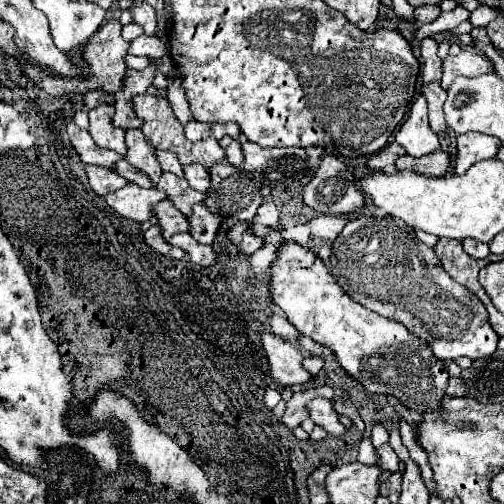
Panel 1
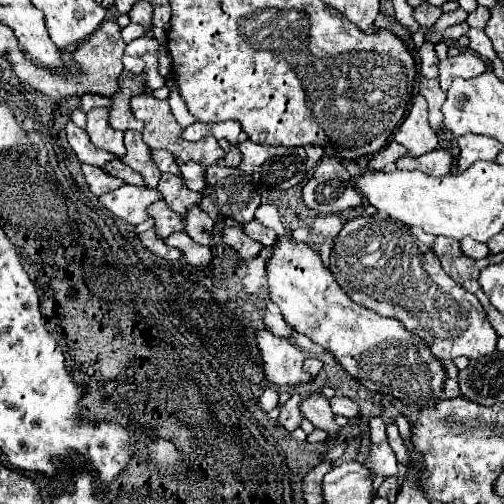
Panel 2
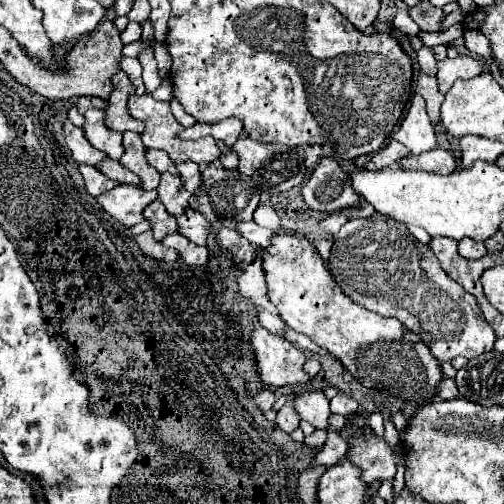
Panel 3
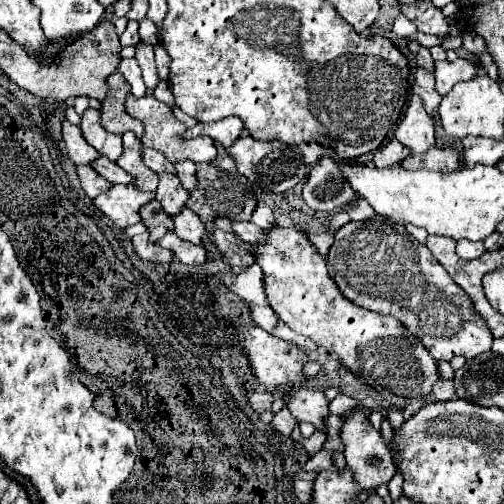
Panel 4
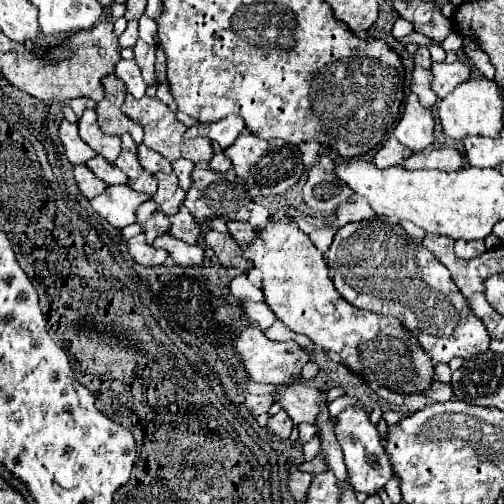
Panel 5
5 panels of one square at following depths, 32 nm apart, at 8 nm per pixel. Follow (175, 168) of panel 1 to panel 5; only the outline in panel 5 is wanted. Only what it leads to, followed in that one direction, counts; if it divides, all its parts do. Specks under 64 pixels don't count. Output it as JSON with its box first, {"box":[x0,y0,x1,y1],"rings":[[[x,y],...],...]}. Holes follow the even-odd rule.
{"box":[138,144,172,174],"rings":[[[144,144],[138,146],[138,162],[150,174],[154,174],[154,172],[166,172],[168,174],[168,172],[172,172],[170,162],[166,158],[162,158],[160,154],[152,152],[150,148],[146,148]]]}

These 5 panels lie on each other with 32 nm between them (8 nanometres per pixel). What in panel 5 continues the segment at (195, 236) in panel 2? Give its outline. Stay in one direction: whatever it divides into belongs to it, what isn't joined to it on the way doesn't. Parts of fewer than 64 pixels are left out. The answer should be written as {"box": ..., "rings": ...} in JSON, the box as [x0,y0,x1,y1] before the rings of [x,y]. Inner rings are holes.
{"box":[168,206,200,244],"rings":[[[180,206],[180,210],[176,214],[168,216],[168,220],[170,220],[168,234],[176,236],[178,240],[182,240],[186,244],[196,244],[196,240],[200,236],[200,226],[198,226],[196,218],[192,218],[188,208]]]}

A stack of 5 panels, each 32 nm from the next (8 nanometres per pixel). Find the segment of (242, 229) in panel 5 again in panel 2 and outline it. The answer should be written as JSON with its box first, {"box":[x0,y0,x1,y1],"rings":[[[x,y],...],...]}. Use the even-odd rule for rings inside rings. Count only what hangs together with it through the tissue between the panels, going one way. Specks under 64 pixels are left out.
{"box":[242,222,276,246],"rings":[[[248,222],[248,224],[242,224],[242,230],[248,238],[252,240],[258,240],[262,242],[263,246],[272,246],[276,240],[276,232],[272,229],[259,226],[258,222]]]}

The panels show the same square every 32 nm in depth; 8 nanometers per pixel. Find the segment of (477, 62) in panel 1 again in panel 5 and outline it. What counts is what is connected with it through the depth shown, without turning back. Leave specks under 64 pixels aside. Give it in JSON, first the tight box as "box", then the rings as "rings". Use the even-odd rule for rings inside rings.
{"box":[432,62,470,98],"rings":[[[432,62],[432,90],[438,98],[448,96],[460,82],[470,78],[470,66],[466,62]]]}

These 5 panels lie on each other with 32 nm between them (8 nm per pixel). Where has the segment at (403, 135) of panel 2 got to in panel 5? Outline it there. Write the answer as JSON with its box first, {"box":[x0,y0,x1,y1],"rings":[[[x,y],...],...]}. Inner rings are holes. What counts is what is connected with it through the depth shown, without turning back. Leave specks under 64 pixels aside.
{"box":[394,94,434,152],"rings":[[[408,94],[402,118],[394,128],[394,136],[414,152],[422,152],[434,142],[434,112],[422,106],[414,94]]]}

